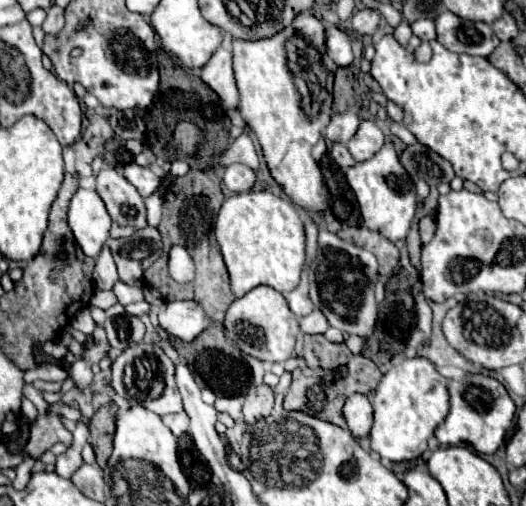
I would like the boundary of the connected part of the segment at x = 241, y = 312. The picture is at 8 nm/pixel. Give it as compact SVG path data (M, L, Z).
M259 285L231 303L225 315L225 329L243 353L273 363L283 363L293 355L295 337L299 333L297 319L291 313L285 297L267 285Z

